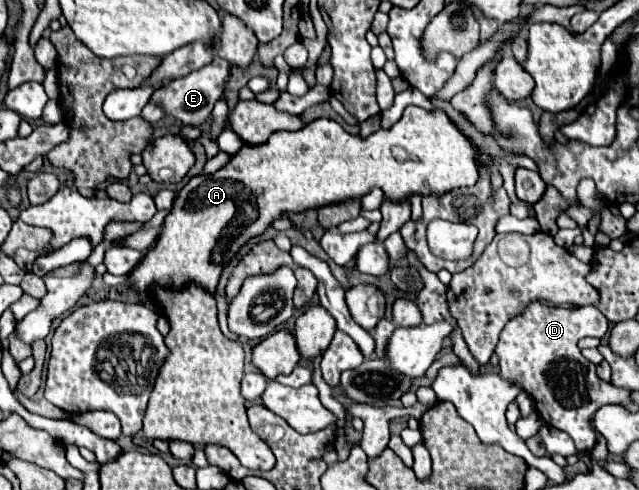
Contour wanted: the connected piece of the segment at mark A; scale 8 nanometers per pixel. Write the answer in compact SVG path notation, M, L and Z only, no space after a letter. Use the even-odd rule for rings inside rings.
M408 106L402 118L388 130L378 130L366 138L348 134L332 118L316 118L296 132L276 132L264 144L244 144L236 156L214 174L198 174L178 190L172 210L168 212L162 230L144 254L144 260L128 274L128 288L136 294L146 294L154 284L180 290L186 284L200 284L206 292L216 294L218 280L224 266L240 252L240 248L254 236L266 232L272 222L284 214L300 214L310 208L322 208L354 198L366 196L370 190L380 188L386 200L404 202L412 196L442 196L454 188L474 186L478 170L486 166L480 162L480 148L460 132L460 128L440 108L424 110Z

